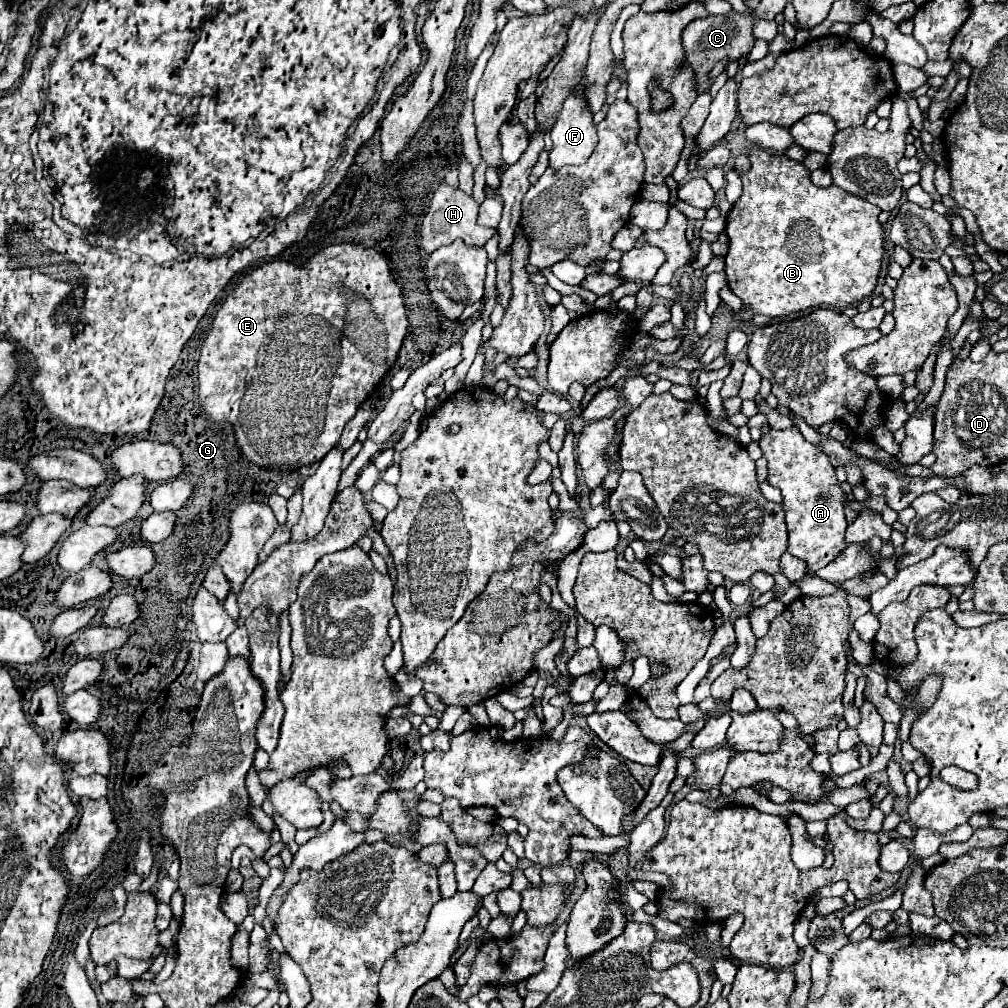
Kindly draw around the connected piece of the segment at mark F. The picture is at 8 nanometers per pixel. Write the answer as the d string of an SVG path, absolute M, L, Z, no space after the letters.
M566 98L560 118L552 128L554 150L550 152L550 166L562 168L566 164L582 164L596 148L598 134L590 110L582 106L582 98Z

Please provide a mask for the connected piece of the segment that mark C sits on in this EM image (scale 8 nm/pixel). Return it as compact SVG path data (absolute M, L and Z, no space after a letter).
M734 10L720 16L698 18L690 22L690 26L686 26L686 30L682 32L682 44L686 50L686 66L690 66L696 76L698 94L702 94L710 86L710 70L716 62L724 62L724 66L728 66L730 62L740 62L750 54L756 42L752 34L752 26L754 22L748 14L738 14Z

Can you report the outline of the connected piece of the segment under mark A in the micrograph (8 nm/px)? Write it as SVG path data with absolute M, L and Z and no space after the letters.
M796 426L768 430L760 440L760 448L768 460L768 482L782 492L782 506L788 524L786 552L804 560L806 568L814 574L846 548L846 494L840 488L828 456L818 452L818 448L814 448Z

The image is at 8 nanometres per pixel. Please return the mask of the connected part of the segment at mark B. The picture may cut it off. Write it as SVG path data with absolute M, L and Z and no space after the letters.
M752 150L748 158L750 170L738 172L744 192L726 218L730 248L726 254L726 278L730 290L744 304L740 312L732 312L734 320L750 322L754 314L780 318L802 312L808 314L818 308L844 310L868 298L878 284L884 258L884 230L878 222L882 210L858 196L846 194L836 184L828 188L814 186L810 170L802 162L766 150Z

